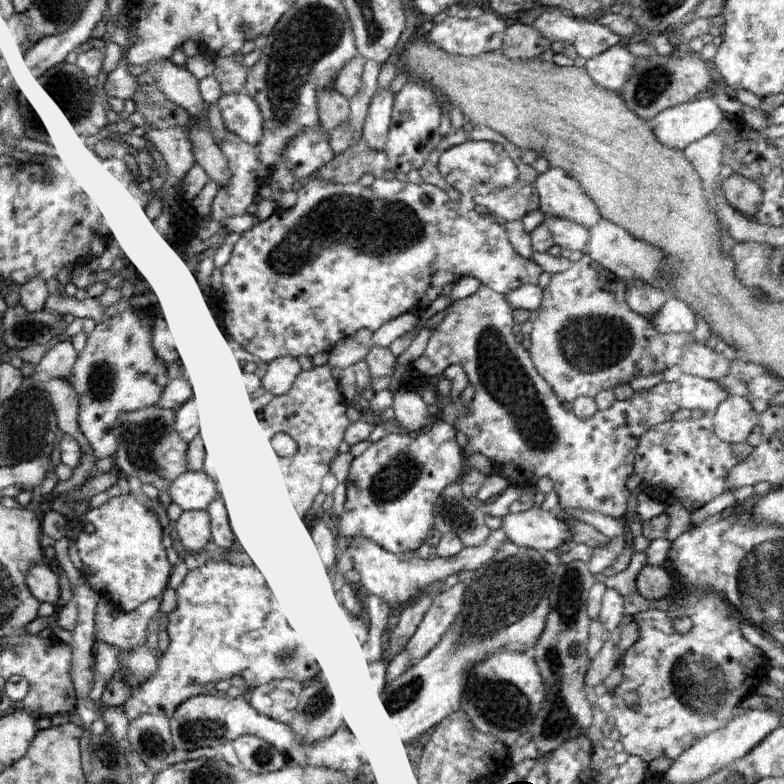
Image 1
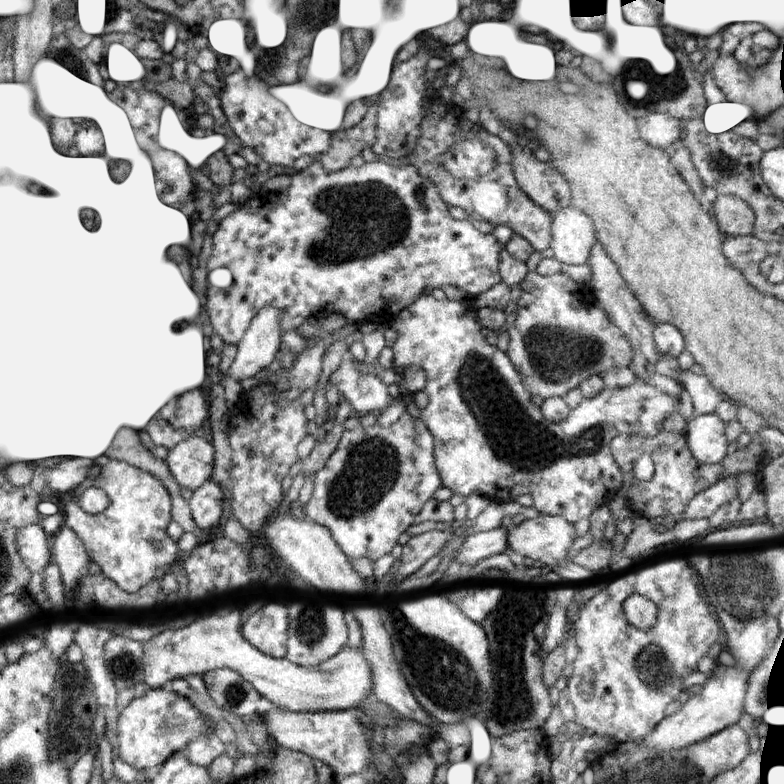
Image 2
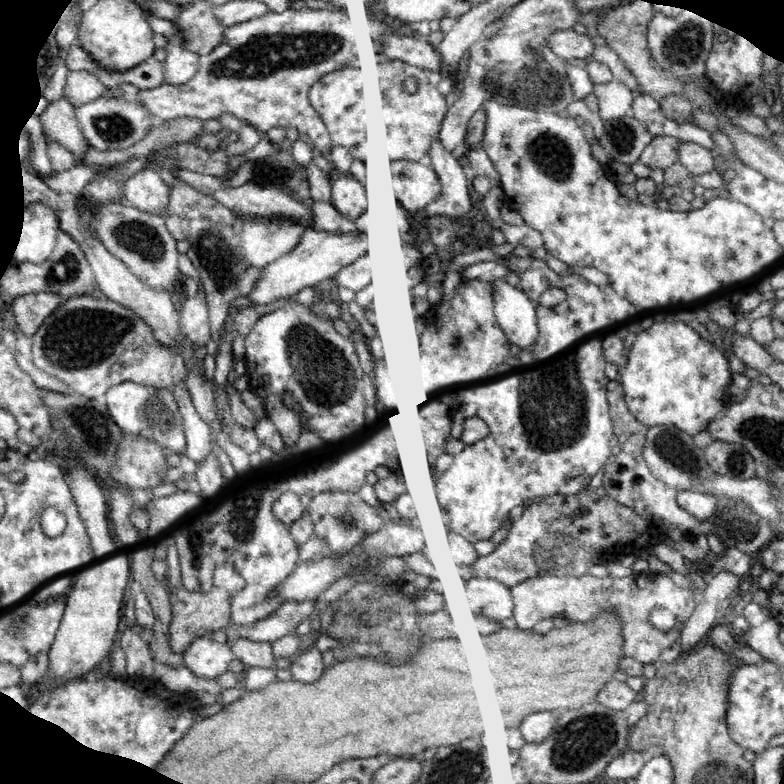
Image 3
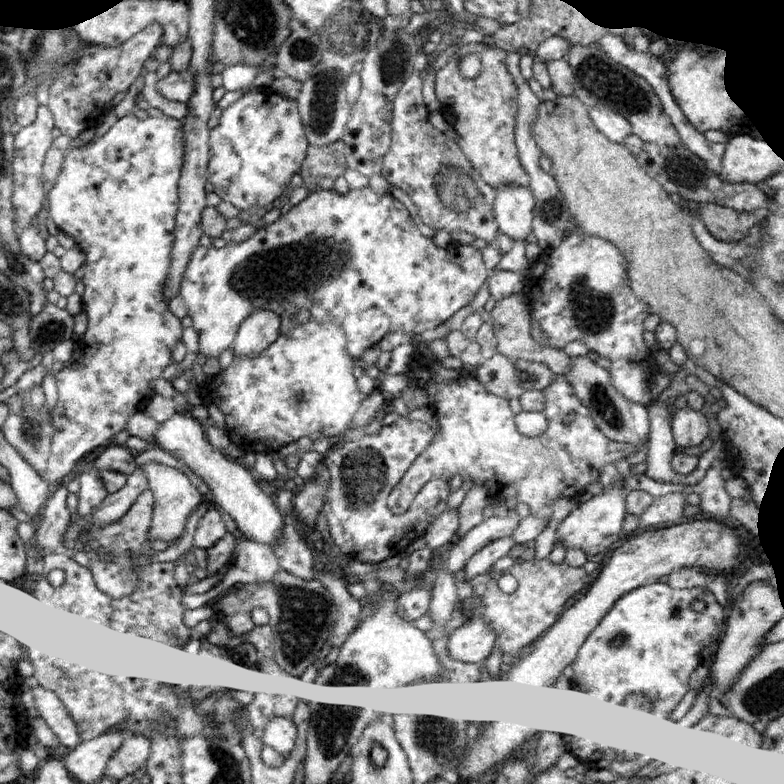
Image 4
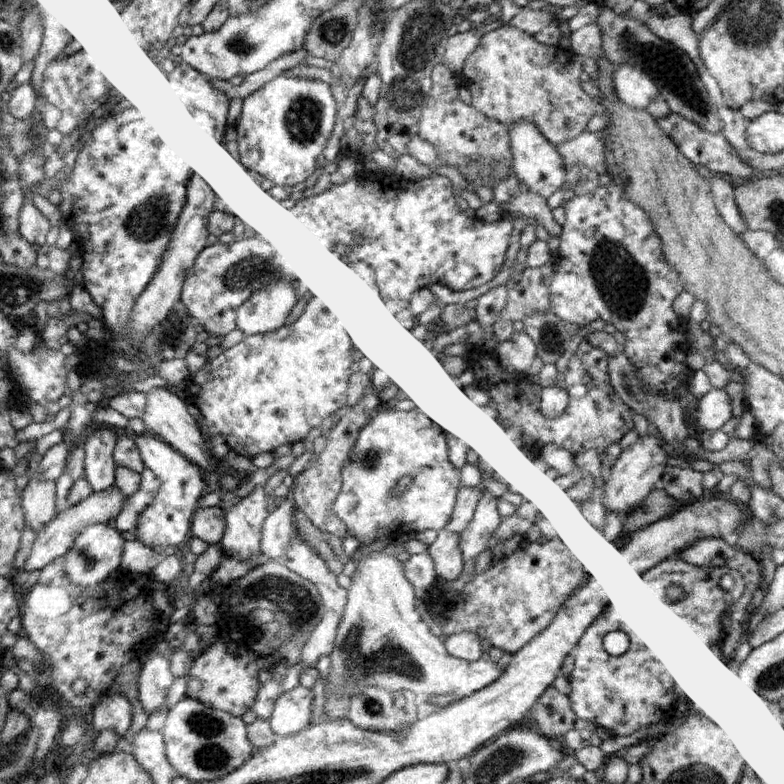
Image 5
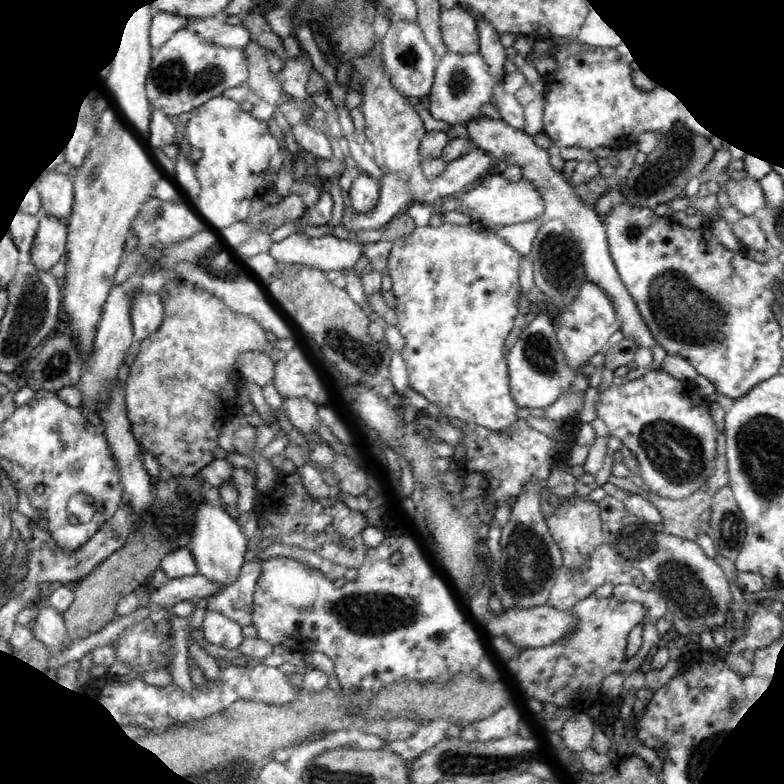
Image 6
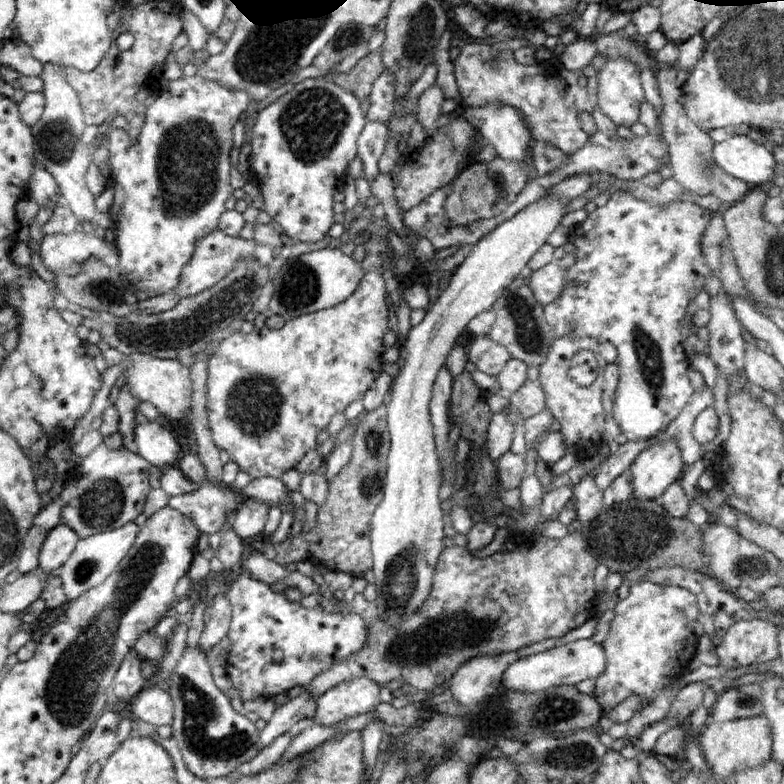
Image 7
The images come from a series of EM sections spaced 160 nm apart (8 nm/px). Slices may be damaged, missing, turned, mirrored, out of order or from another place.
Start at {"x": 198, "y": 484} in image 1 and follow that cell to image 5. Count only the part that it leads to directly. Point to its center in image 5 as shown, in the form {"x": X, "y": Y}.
{"x": 168, "y": 520}

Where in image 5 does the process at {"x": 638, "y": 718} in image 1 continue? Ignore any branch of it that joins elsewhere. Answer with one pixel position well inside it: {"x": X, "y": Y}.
{"x": 624, "y": 694}

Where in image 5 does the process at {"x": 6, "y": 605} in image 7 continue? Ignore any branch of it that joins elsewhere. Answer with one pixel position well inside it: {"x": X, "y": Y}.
{"x": 57, "y": 539}

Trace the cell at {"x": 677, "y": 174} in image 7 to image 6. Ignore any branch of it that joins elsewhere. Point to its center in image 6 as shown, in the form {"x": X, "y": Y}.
{"x": 468, "y": 764}

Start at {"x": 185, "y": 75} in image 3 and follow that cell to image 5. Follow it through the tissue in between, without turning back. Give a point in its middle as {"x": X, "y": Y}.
{"x": 111, "y": 713}

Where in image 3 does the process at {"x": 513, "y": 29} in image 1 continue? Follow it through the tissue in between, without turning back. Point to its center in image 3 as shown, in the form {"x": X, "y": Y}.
{"x": 580, "y": 599}

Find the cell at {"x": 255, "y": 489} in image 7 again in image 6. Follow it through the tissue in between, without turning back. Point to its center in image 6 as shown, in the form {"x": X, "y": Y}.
{"x": 330, "y": 253}

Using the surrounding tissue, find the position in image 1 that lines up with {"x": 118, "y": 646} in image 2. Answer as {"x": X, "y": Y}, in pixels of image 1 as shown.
{"x": 134, "y": 717}

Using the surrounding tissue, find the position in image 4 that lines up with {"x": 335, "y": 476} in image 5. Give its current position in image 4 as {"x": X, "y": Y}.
{"x": 335, "y": 478}

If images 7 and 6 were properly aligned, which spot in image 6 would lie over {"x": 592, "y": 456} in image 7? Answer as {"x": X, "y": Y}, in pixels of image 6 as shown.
{"x": 278, "y": 504}

